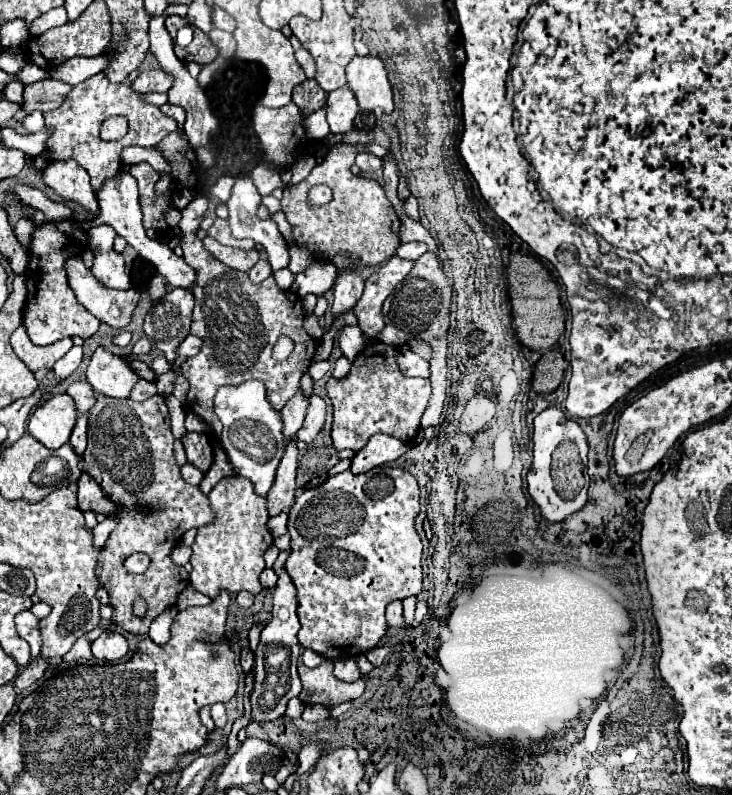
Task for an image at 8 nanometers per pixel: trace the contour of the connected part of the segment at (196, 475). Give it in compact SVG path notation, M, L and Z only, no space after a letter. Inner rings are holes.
M188 462L182 466L182 478L184 478L186 482L198 486L200 480L202 480L202 476L204 476L204 474L202 474L196 466L192 466L192 464L188 464Z

